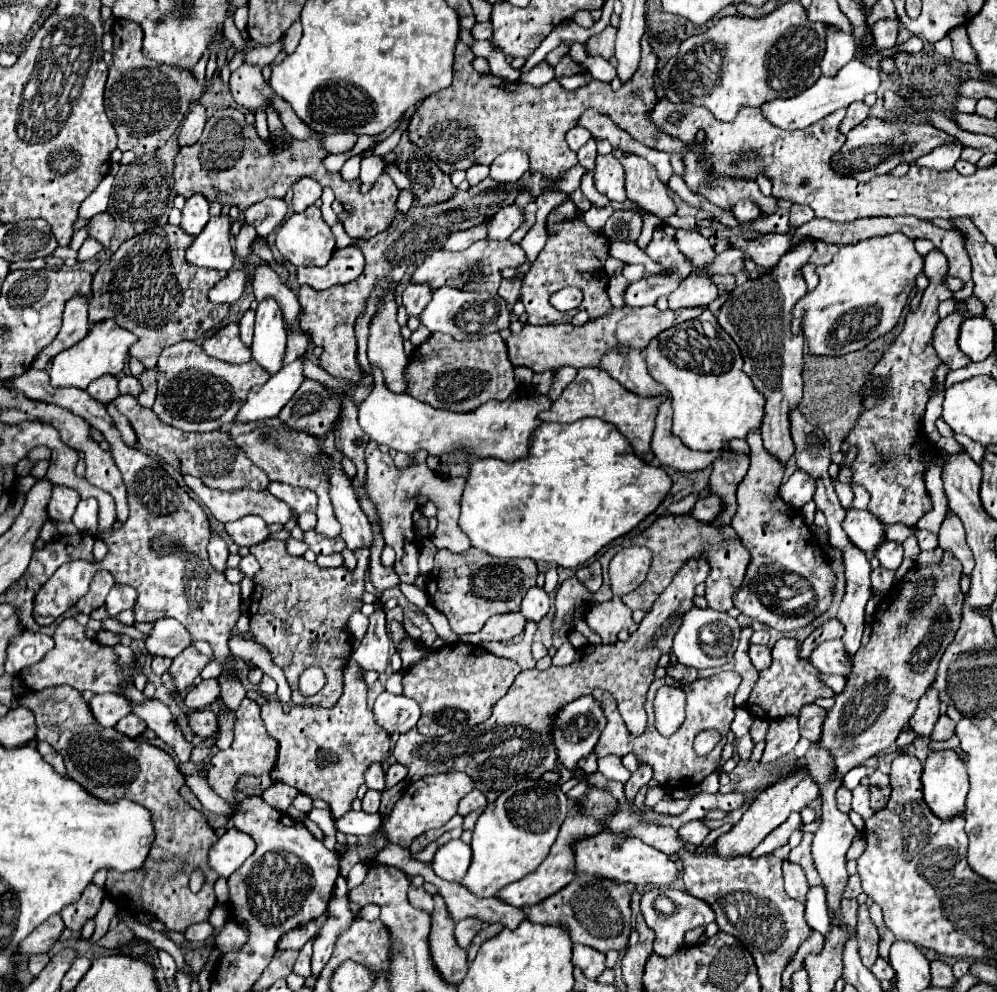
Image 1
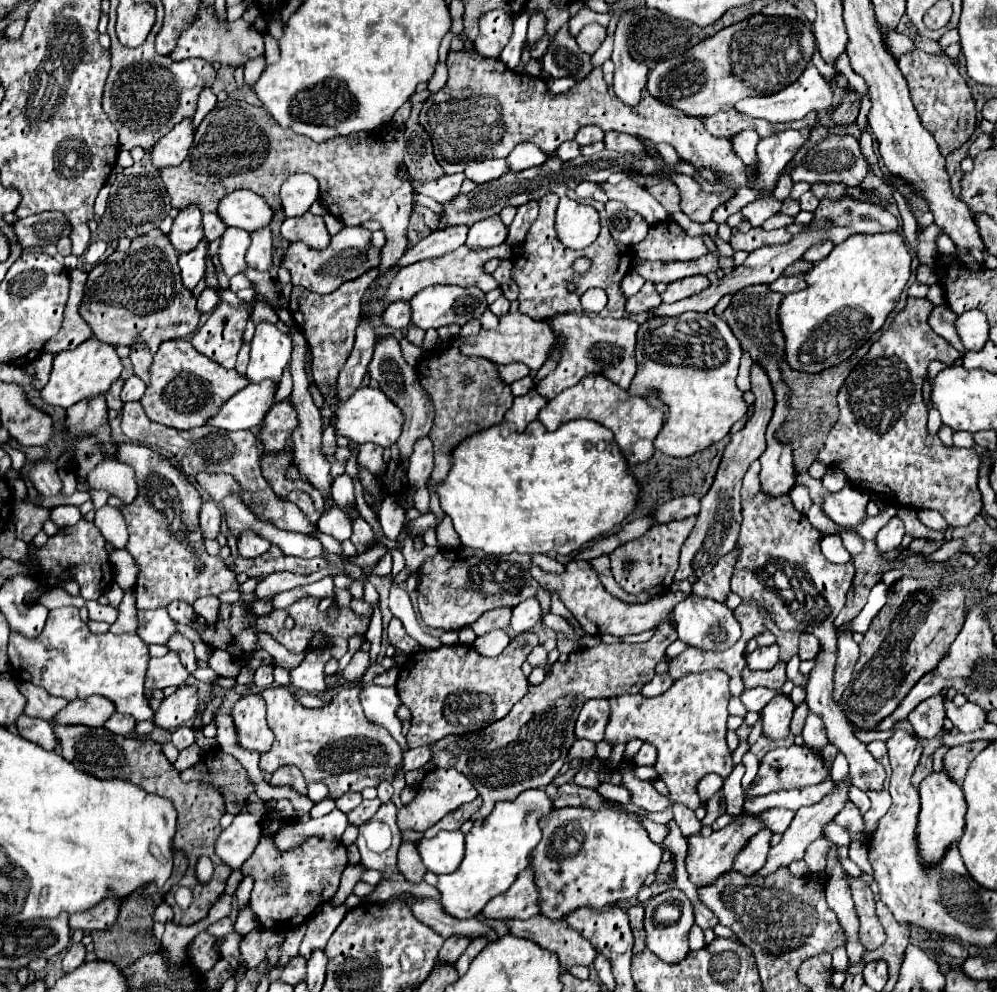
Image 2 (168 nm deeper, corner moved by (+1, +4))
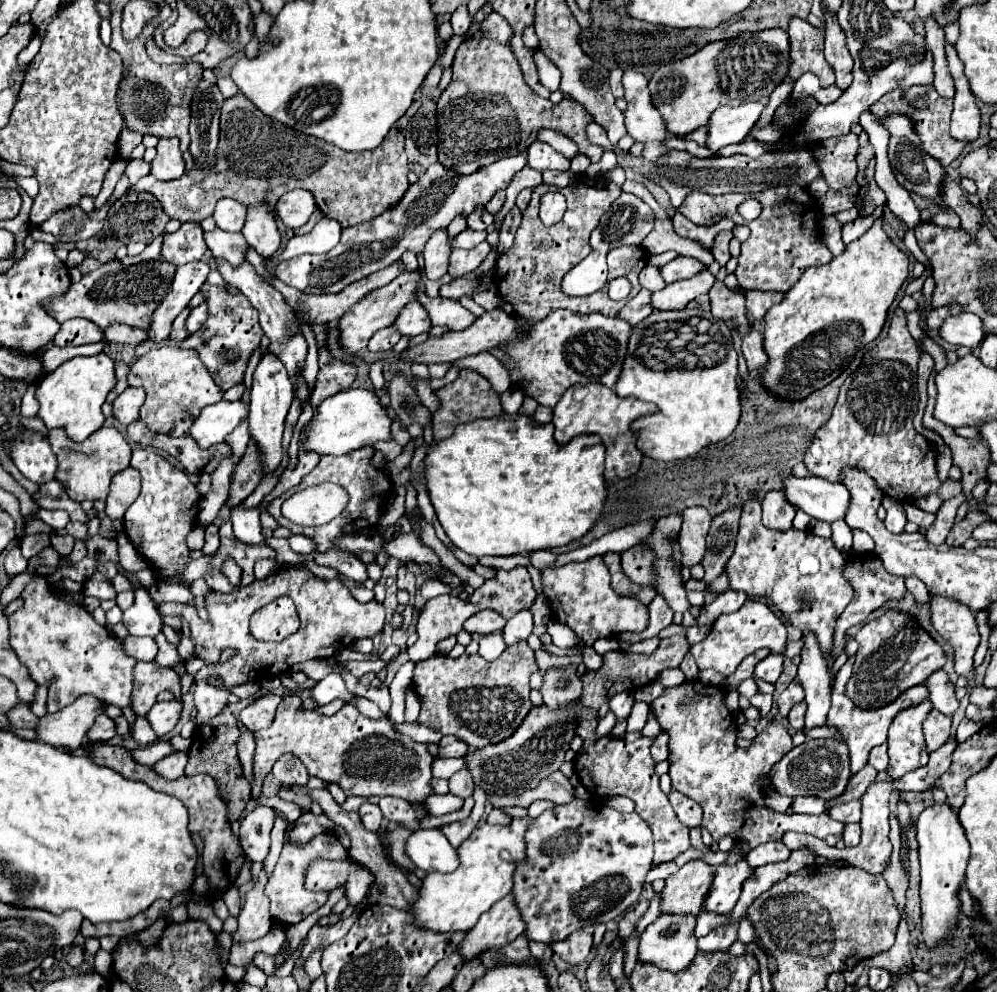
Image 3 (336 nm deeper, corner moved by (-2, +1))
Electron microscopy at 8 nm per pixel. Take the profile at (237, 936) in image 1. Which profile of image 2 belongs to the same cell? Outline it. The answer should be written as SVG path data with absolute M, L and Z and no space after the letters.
M256 928L250 934L244 936L242 944L240 944L240 952L242 958L246 960L246 964L250 968L256 968L262 960L268 948L280 944L284 940L284 932L274 932L274 930L266 930L266 928Z

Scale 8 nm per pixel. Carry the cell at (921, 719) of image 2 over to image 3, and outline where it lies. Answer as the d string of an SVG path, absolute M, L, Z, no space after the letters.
M937 709L929 711L923 723L923 735L925 735L925 745L929 753L939 749L943 743L947 743L949 729L951 729L951 717L939 713Z

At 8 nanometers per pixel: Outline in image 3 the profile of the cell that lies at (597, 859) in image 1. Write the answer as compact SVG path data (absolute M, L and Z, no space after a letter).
M575 799L567 805L547 809L533 821L525 841L529 861L517 865L511 895L527 923L525 935L541 943L563 941L581 927L607 923L623 915L637 903L645 877L653 867L653 835L649 825L645 825L637 813L619 813L607 805L595 805L593 801Z

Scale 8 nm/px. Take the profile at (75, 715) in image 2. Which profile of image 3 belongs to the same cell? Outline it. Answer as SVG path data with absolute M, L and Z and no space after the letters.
M81 695L69 707L45 715L37 727L37 735L43 743L77 749L101 713L105 713L105 707L99 699L93 695Z

